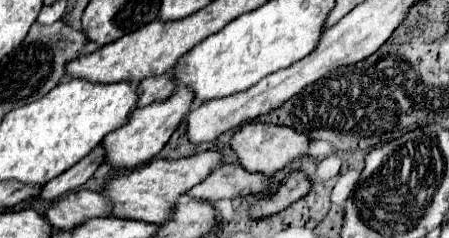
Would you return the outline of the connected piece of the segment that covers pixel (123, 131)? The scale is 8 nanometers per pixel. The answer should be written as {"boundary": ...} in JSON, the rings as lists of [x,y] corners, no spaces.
{"boundary":[[[180,86],[170,98],[166,98],[162,102],[154,102],[144,108],[136,108],[124,128],[118,128],[104,138],[102,146],[106,148],[106,162],[112,164],[114,168],[124,168],[124,166],[134,168],[138,164],[152,160],[164,148],[164,144],[170,140],[170,136],[180,126],[180,122],[186,118],[188,110],[192,106],[192,100],[194,100],[192,88]]]}

